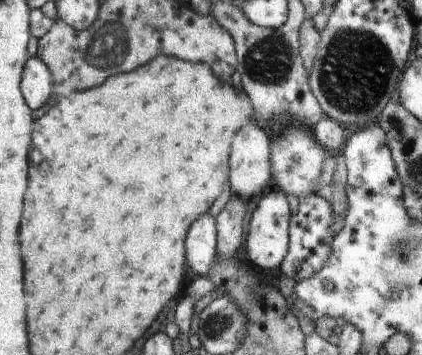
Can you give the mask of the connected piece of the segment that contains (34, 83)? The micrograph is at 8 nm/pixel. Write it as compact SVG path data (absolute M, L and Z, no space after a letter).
M36 55L30 57L24 69L24 78L21 82L22 95L34 111L44 106L50 99L53 91L53 75L50 67Z

